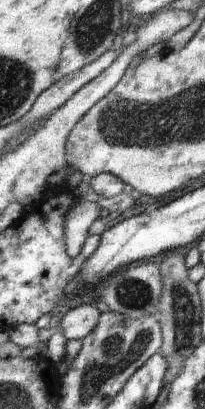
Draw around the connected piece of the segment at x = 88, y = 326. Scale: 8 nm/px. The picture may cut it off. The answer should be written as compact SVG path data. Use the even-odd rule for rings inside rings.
M81 306L81 308L75 308L75 310L69 310L61 324L59 324L59 330L61 334L67 338L67 342L71 340L85 340L87 336L91 336L99 322L101 322L101 312L95 308L95 306Z

